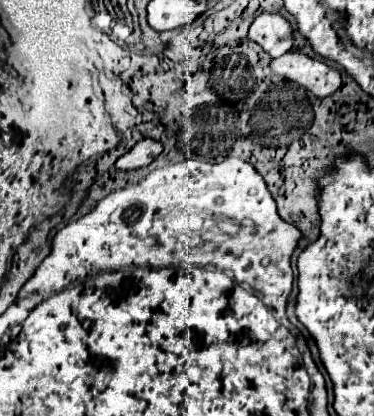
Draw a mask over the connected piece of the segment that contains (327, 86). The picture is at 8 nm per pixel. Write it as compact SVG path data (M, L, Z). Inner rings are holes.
M288 51L282 57L272 59L270 69L276 75L302 85L316 97L328 97L340 87L340 71L336 67L328 67L300 51Z

